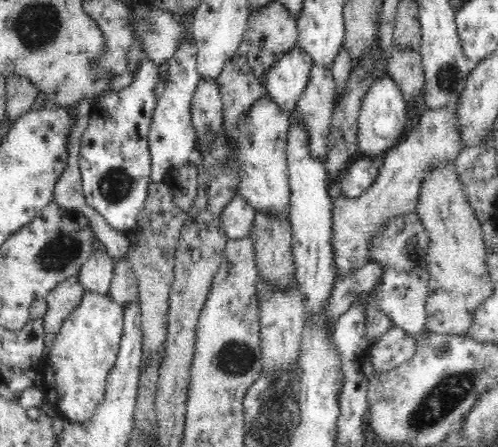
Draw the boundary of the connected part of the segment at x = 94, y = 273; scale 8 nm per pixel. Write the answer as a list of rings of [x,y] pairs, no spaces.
[[[99,241],[77,276],[86,290],[103,295],[108,294],[114,273],[114,261],[105,252],[104,245]]]

